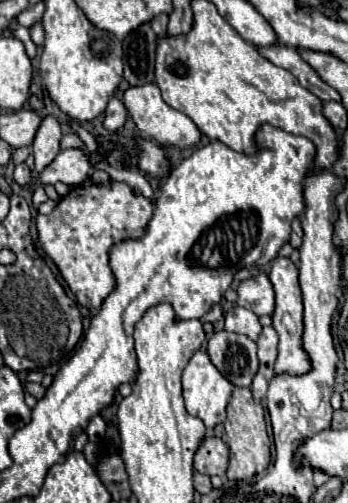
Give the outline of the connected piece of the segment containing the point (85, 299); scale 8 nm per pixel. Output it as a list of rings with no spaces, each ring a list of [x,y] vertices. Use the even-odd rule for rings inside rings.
[[[113,182],[111,188],[103,188],[95,184],[77,186],[59,200],[59,204],[51,214],[37,216],[37,240],[33,244],[35,244],[35,250],[43,250],[55,262],[55,266],[59,268],[59,274],[75,294],[77,302],[81,306],[97,310],[107,298],[107,294],[111,294],[111,290],[115,288],[115,276],[111,274],[111,268],[109,268],[109,248],[125,238],[143,236],[151,214],[153,214],[153,202],[145,196],[135,196],[133,188],[125,182]]]

